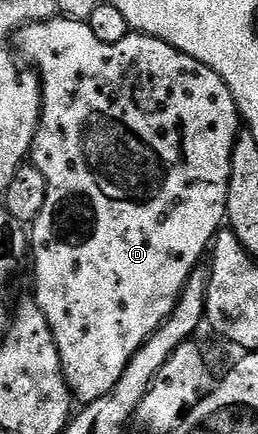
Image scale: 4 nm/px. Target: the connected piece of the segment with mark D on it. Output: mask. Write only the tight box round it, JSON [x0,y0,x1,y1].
[18,16,241,404]

